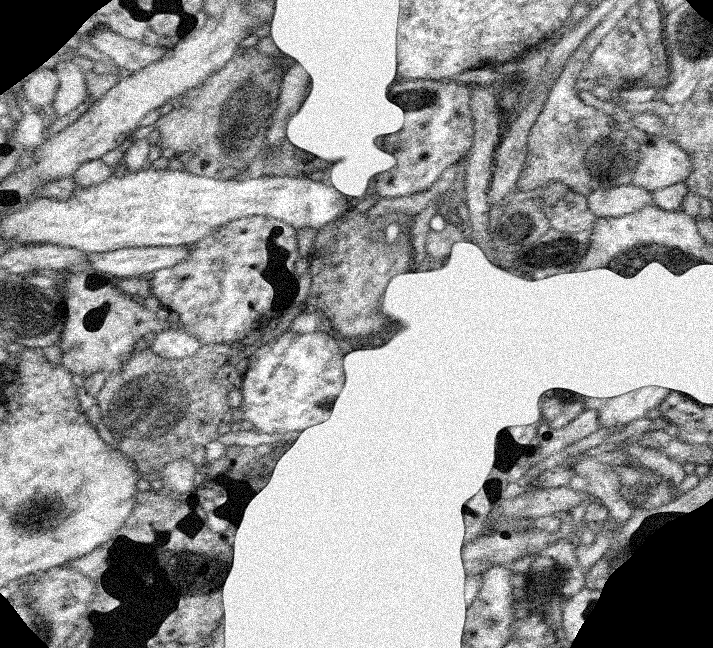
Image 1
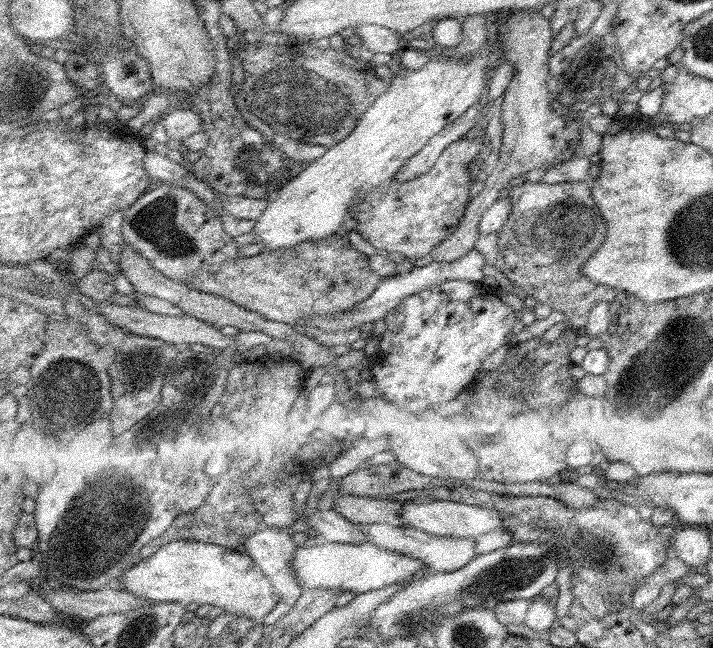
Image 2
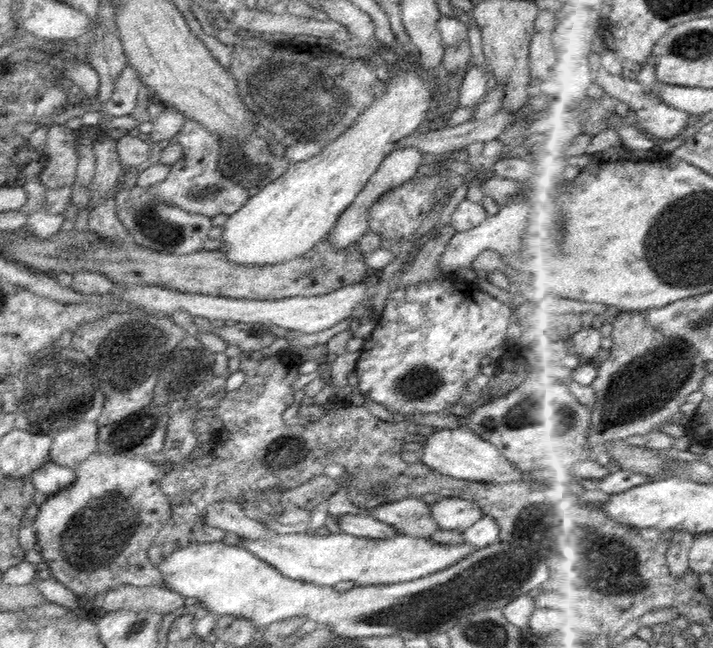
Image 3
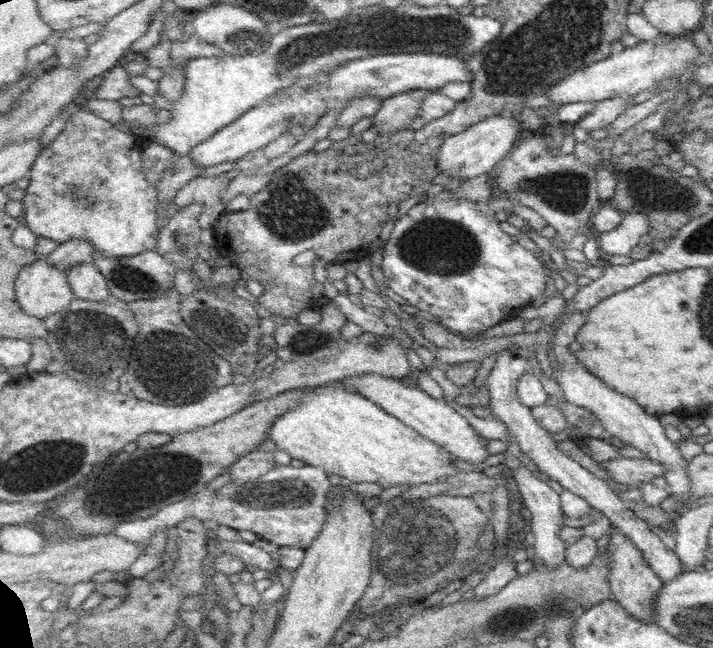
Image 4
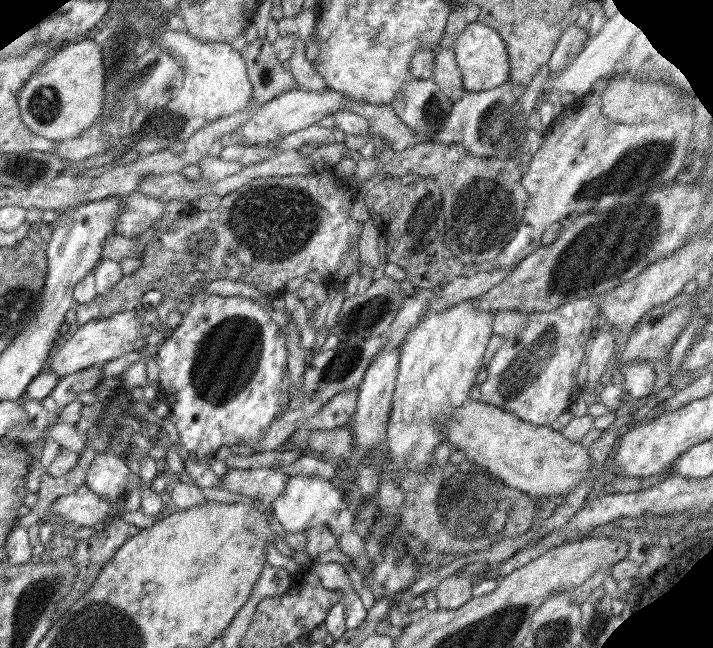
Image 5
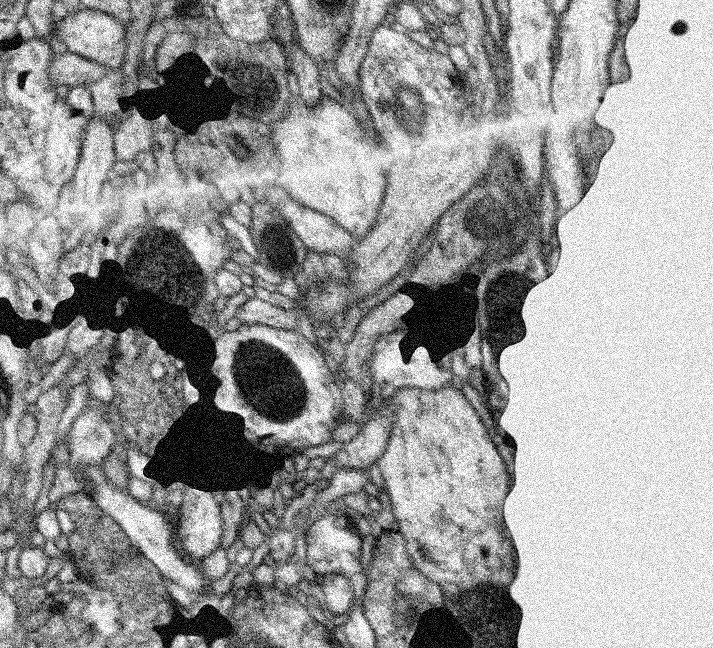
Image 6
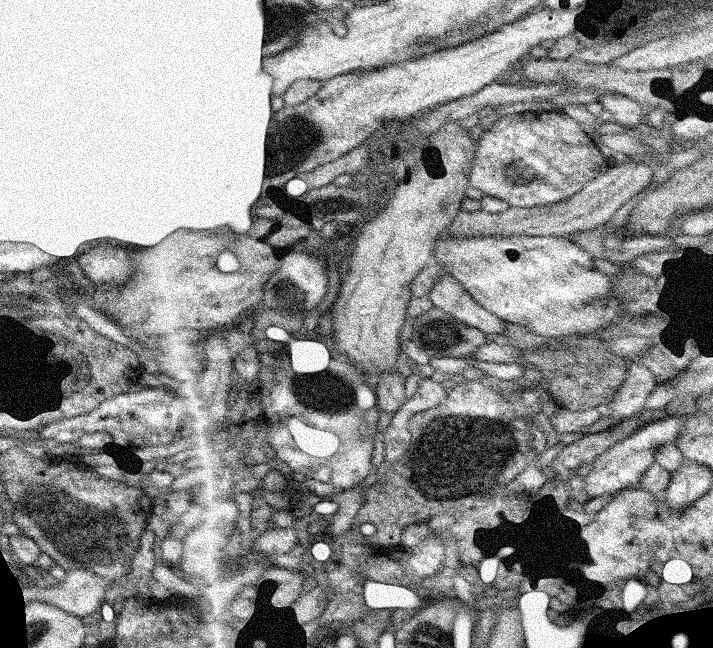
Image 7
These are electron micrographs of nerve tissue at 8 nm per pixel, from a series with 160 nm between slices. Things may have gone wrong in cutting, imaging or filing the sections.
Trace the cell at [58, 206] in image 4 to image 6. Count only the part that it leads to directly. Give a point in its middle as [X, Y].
[24, 131]

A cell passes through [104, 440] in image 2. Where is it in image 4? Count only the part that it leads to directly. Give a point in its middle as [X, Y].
[88, 283]

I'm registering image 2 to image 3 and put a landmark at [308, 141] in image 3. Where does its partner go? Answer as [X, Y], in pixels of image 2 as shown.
[316, 150]

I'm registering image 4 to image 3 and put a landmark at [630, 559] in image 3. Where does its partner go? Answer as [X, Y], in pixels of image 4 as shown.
[594, 30]

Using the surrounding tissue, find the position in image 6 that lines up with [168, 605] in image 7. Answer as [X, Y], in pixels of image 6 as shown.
[152, 599]

